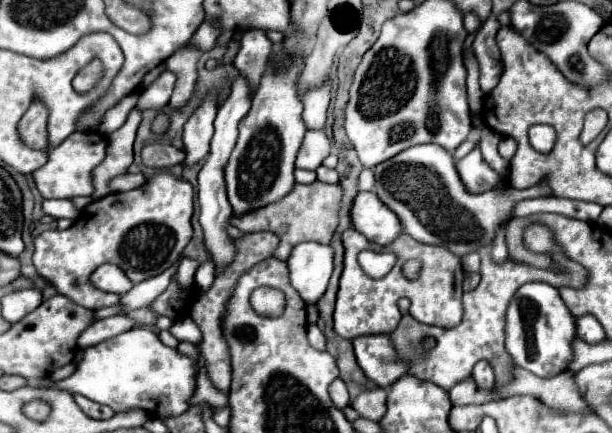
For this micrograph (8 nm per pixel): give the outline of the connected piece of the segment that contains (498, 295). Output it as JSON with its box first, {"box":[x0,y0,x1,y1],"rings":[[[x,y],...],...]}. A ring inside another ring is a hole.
{"box":[390,255,586,391],"rings":[[[486,255],[481,261],[480,287],[476,287],[462,296],[464,314],[462,323],[458,327],[459,331],[420,323],[410,315],[409,309],[406,313],[402,313],[402,321],[390,337],[392,337],[394,347],[400,353],[400,359],[406,359],[412,363],[410,375],[416,375],[418,379],[432,381],[448,391],[454,383],[468,377],[472,373],[472,367],[480,359],[486,359],[486,361],[490,361],[490,365],[494,369],[496,381],[506,383],[510,379],[510,365],[514,365],[514,363],[512,363],[510,355],[504,351],[504,323],[506,323],[504,313],[506,313],[506,307],[508,307],[512,295],[516,293],[516,289],[530,281],[544,281],[552,287],[562,287],[562,285],[582,287],[586,281],[586,269],[582,265],[576,265],[566,259],[554,259],[552,265],[558,269],[538,269],[538,267],[532,267],[532,265],[514,261],[514,259],[506,259],[504,263],[494,263],[494,259],[490,255]],[[422,337],[436,339],[436,347],[426,357],[420,357],[420,353],[418,353],[420,351],[418,345],[420,345]]]}

